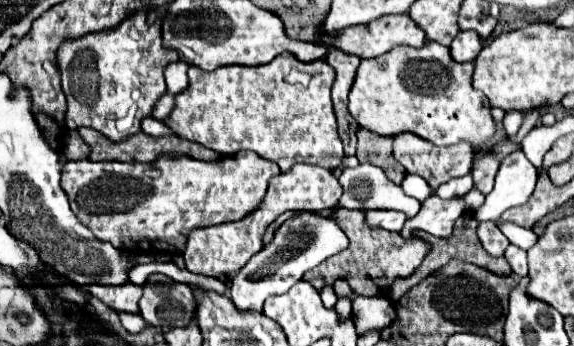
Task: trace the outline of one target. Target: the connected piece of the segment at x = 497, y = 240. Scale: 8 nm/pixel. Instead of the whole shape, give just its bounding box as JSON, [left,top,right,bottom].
[478,220,510,256]

